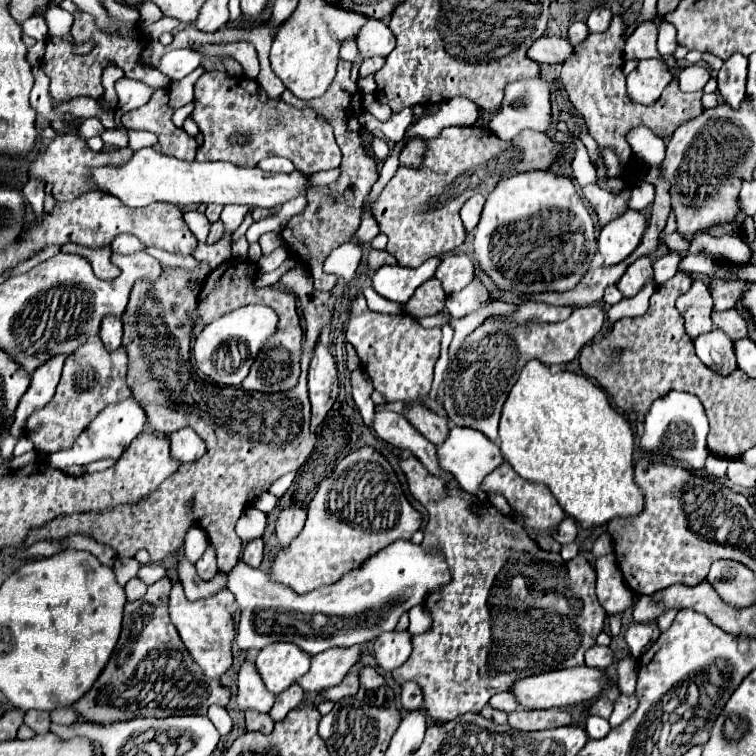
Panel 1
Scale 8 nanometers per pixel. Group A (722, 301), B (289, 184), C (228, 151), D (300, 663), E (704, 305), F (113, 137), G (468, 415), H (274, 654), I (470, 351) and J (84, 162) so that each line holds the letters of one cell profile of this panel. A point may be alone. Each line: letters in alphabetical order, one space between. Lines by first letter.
A
B
C
D H
E
F
G I
J

